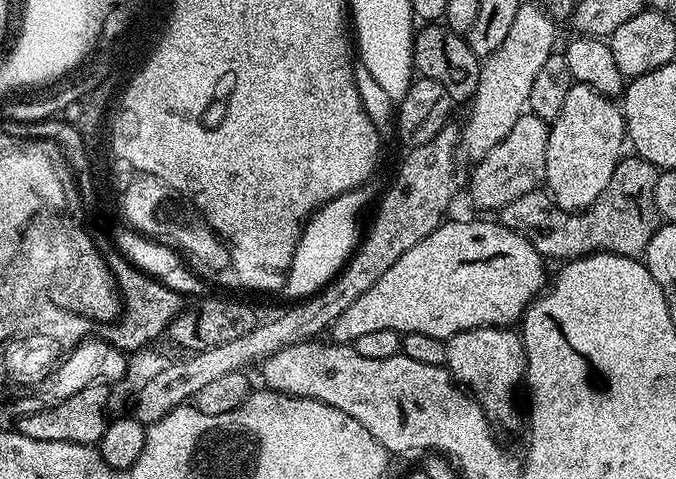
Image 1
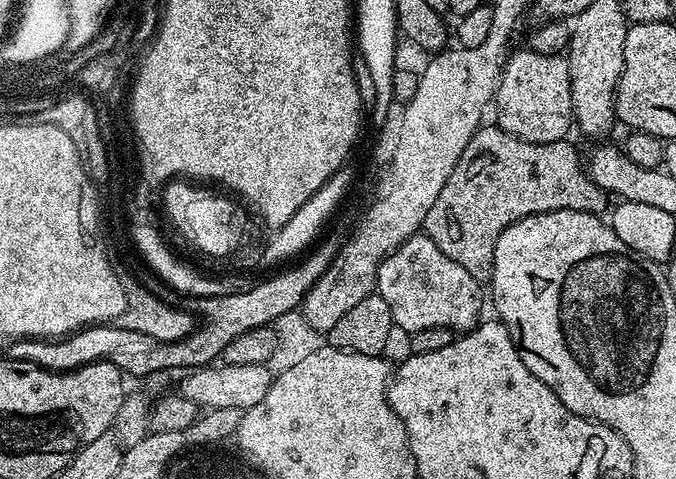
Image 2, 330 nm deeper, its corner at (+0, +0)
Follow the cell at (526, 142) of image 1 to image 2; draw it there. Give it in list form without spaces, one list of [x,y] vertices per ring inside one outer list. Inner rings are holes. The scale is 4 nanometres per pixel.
[[[531,50],[516,52],[507,57],[500,73],[500,84],[496,87],[494,109],[496,108],[495,123],[511,136],[522,138],[535,144],[549,144],[565,139],[568,131],[573,131],[574,117],[572,114],[572,87],[570,86],[570,70],[567,59],[563,55],[547,56]]]

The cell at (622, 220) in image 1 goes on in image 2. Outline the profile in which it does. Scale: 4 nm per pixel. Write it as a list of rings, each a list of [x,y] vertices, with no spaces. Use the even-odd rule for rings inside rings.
[[[482,126],[470,138],[466,150],[462,150],[462,158],[454,166],[450,178],[442,186],[442,194],[430,206],[430,214],[426,214],[423,231],[436,243],[438,250],[446,254],[446,258],[454,258],[462,270],[467,270],[475,280],[491,281],[494,270],[494,246],[506,226],[518,222],[534,214],[546,214],[554,210],[578,210],[579,212],[603,213],[604,189],[589,178],[582,156],[576,153],[571,139],[565,138],[549,144],[526,142],[517,136],[511,136],[498,126]]]

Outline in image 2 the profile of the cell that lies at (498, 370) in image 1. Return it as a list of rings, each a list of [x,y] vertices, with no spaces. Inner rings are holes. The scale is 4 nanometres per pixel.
[[[417,234],[410,237],[402,246],[398,246],[390,255],[380,263],[378,274],[376,275],[375,291],[390,306],[392,323],[397,329],[400,328],[404,334],[411,334],[418,330],[430,330],[431,328],[451,328],[453,333],[463,334],[472,331],[477,324],[481,323],[482,315],[480,311],[486,304],[486,292],[482,289],[481,281],[462,270],[454,258],[446,258],[442,250],[427,234]]]

